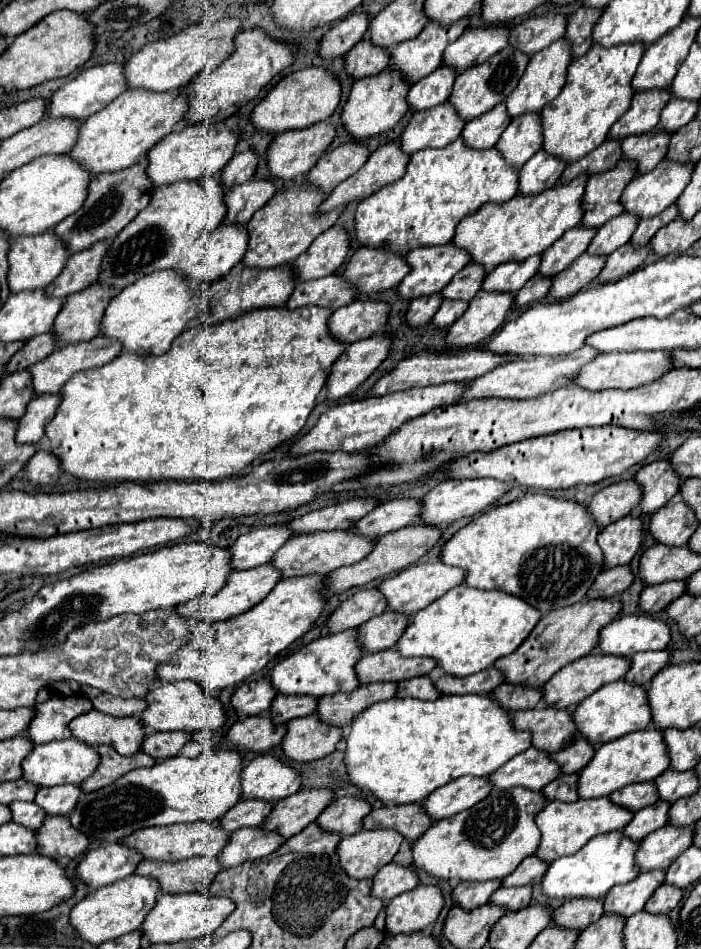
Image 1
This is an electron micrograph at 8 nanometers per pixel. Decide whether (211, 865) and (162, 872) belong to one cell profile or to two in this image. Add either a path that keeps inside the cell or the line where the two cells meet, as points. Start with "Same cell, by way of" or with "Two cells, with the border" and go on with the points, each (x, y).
Same cell, by way of (187, 867)

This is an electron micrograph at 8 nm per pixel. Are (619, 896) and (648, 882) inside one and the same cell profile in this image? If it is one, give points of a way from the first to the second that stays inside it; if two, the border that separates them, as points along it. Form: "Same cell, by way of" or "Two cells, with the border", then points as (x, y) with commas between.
Same cell, by way of (629, 888)

